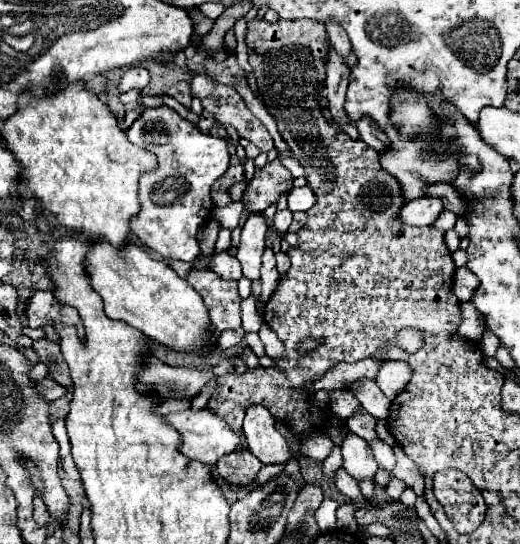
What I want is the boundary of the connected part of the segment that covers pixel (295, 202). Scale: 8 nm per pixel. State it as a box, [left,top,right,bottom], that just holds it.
[289,187,315,211]

